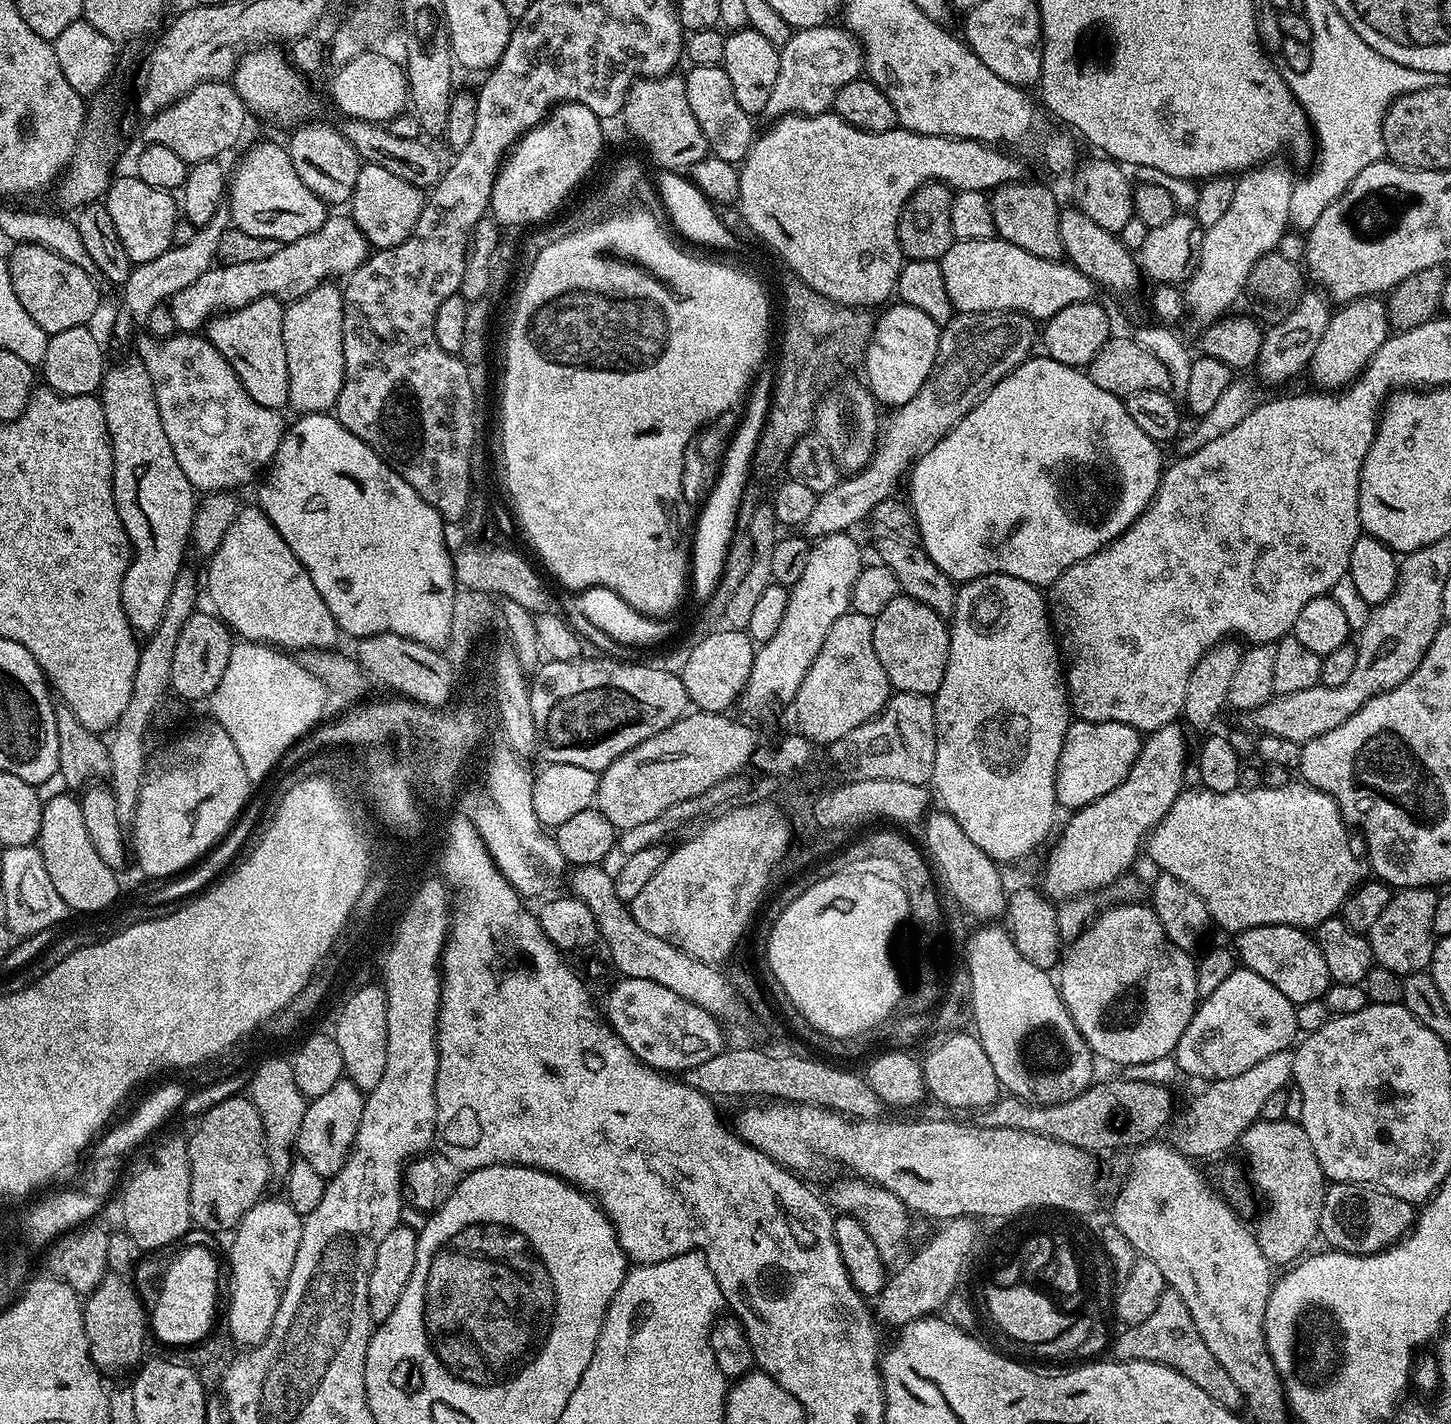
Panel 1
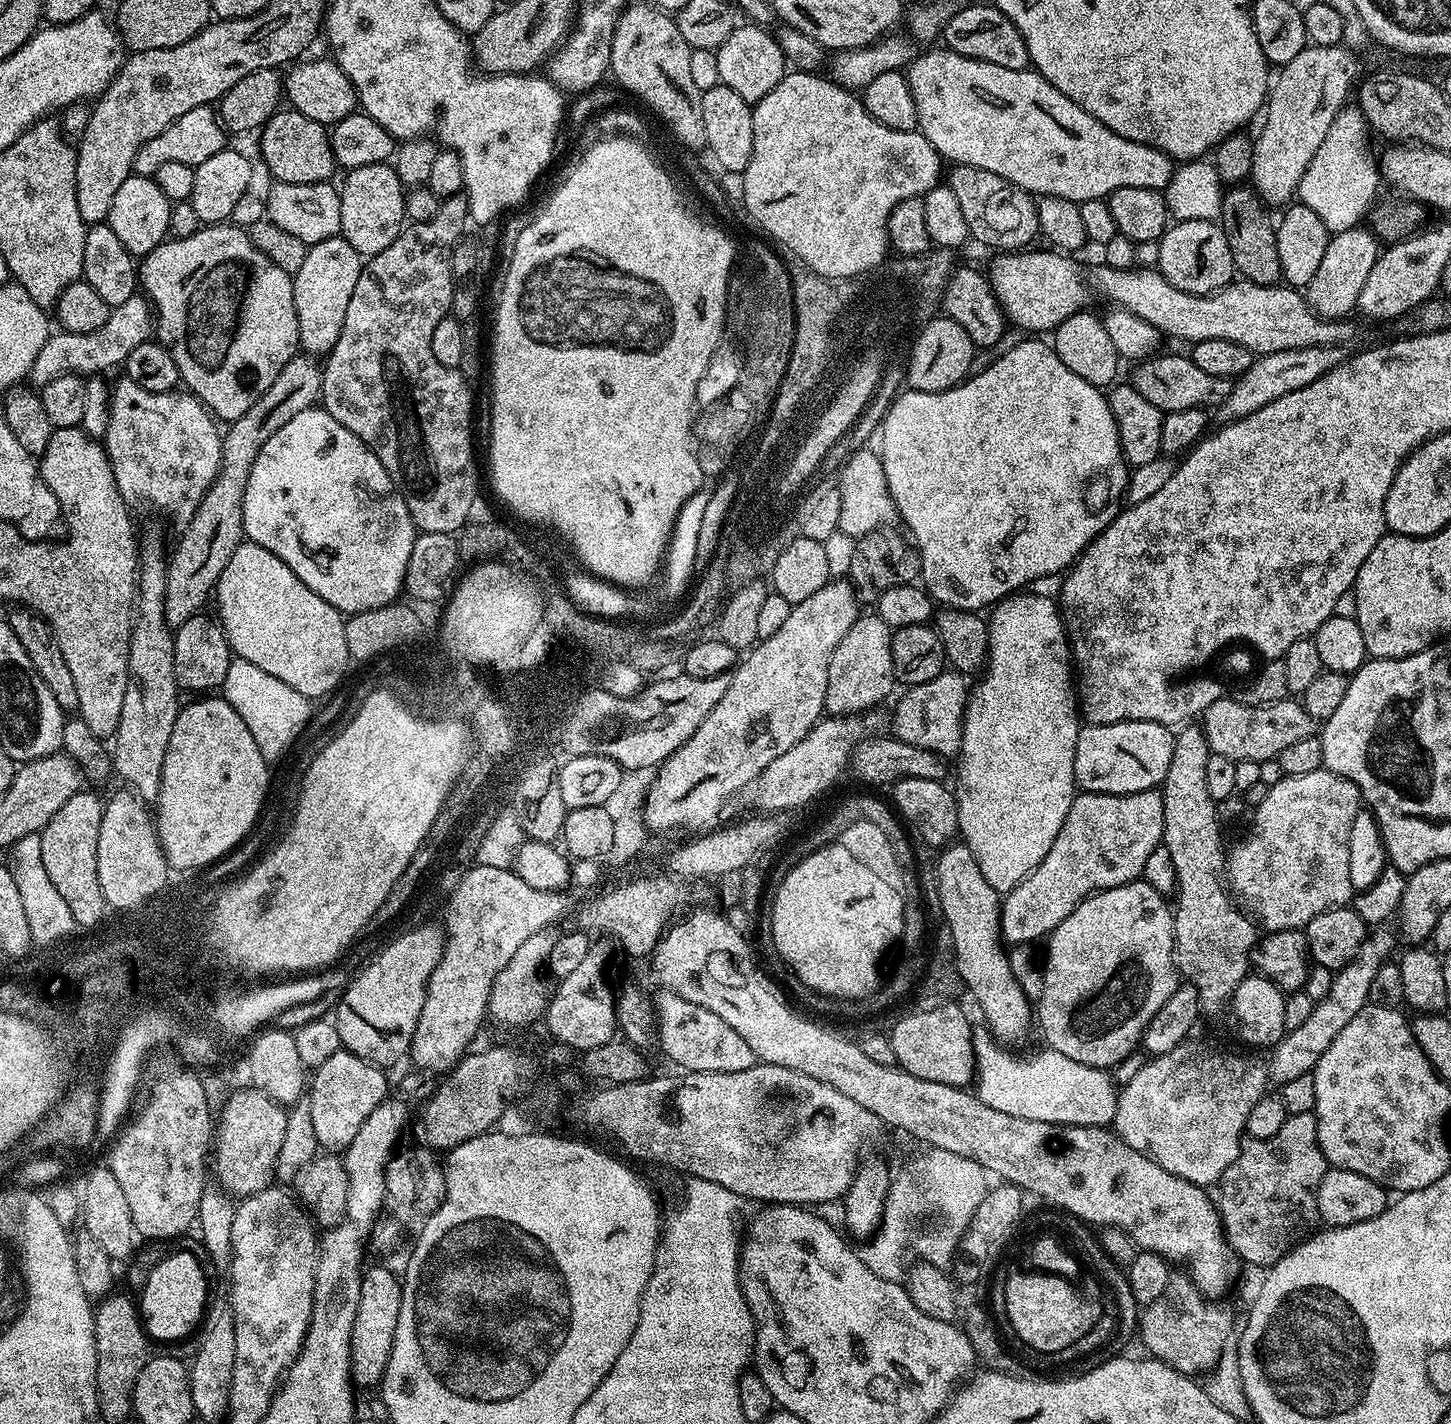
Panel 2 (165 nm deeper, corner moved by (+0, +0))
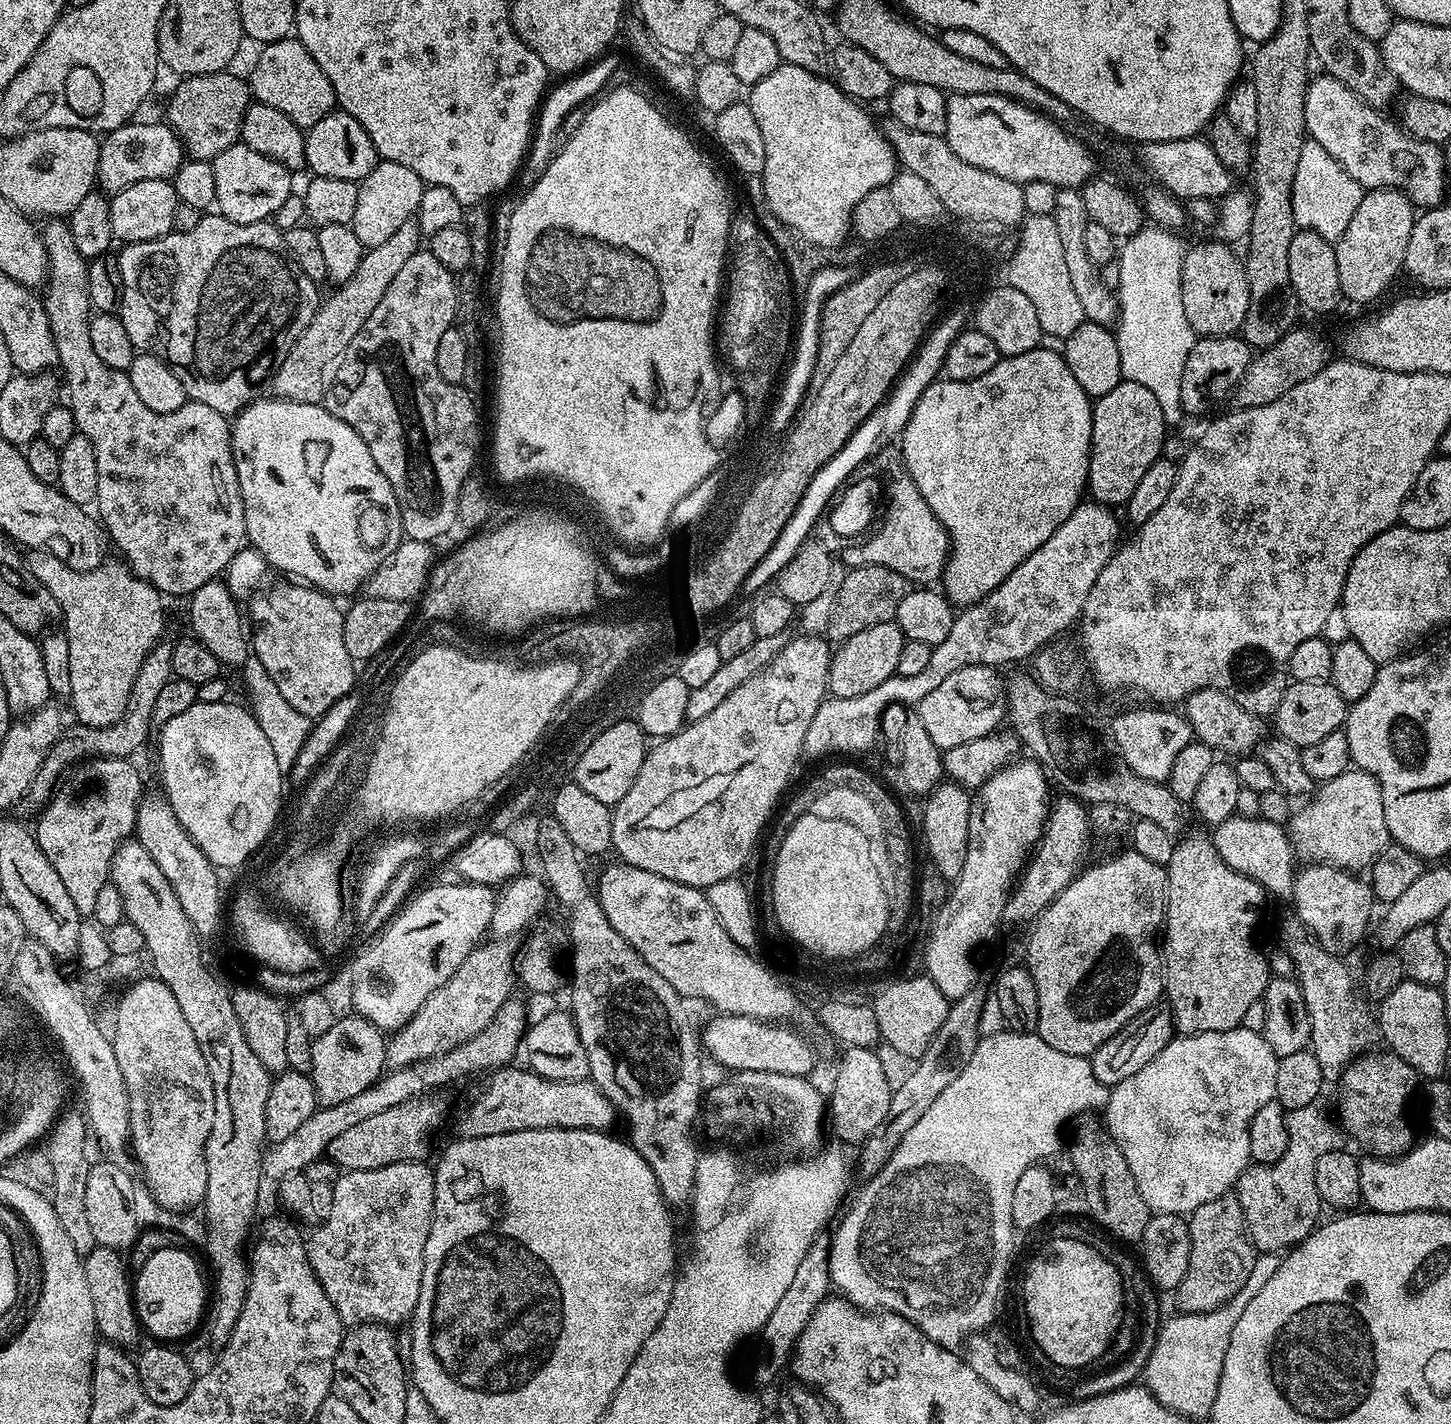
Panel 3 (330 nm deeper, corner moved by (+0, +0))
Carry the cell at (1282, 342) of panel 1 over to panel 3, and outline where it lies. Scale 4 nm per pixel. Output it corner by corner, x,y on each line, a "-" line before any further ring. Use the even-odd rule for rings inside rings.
1374,188
1365,191
1362,202
1358,202
1358,210
1354,210
1354,218
1346,230
1335,241
1338,262
1338,282
1341,283
1341,294
1345,301
1353,300
1356,304
1368,304
1376,300
1396,280
1396,275
1401,275
1406,246
1410,242
1410,230
1414,230
1418,212
1405,192
1396,188

